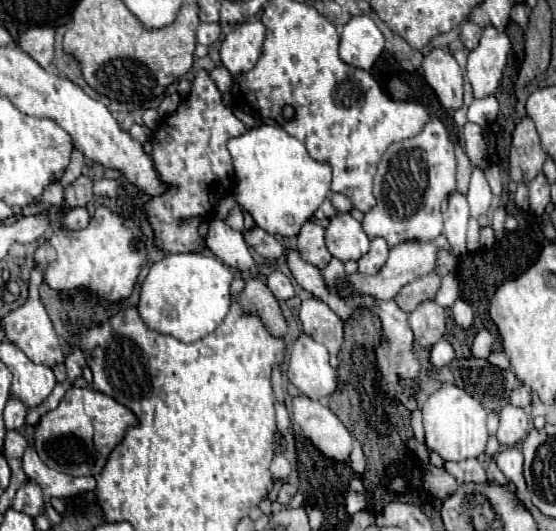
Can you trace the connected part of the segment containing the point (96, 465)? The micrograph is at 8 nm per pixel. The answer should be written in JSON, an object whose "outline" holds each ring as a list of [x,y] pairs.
{"outline":[[[70,387],[60,405],[40,419],[40,425],[36,427],[34,435],[34,447],[40,459],[50,469],[58,471],[60,457],[62,473],[76,477],[96,477],[104,469],[108,455],[122,443],[126,429],[134,427],[136,423],[136,415],[128,407],[120,405],[116,399],[94,389]]]}

